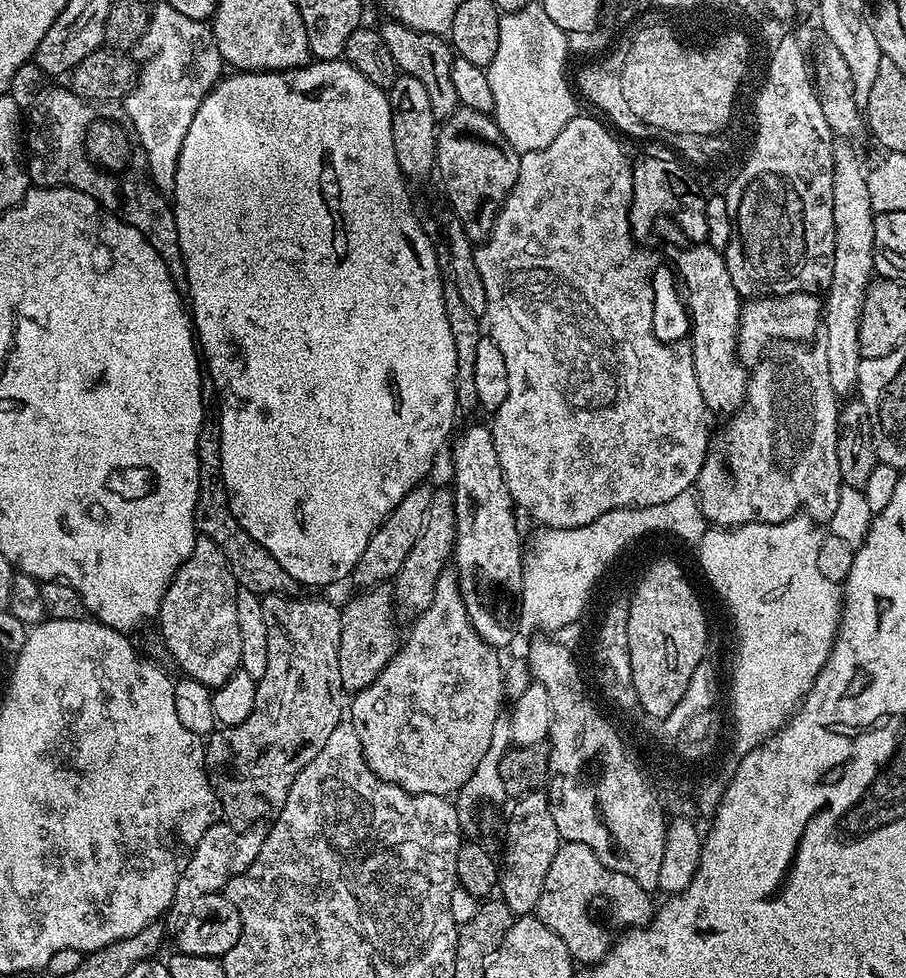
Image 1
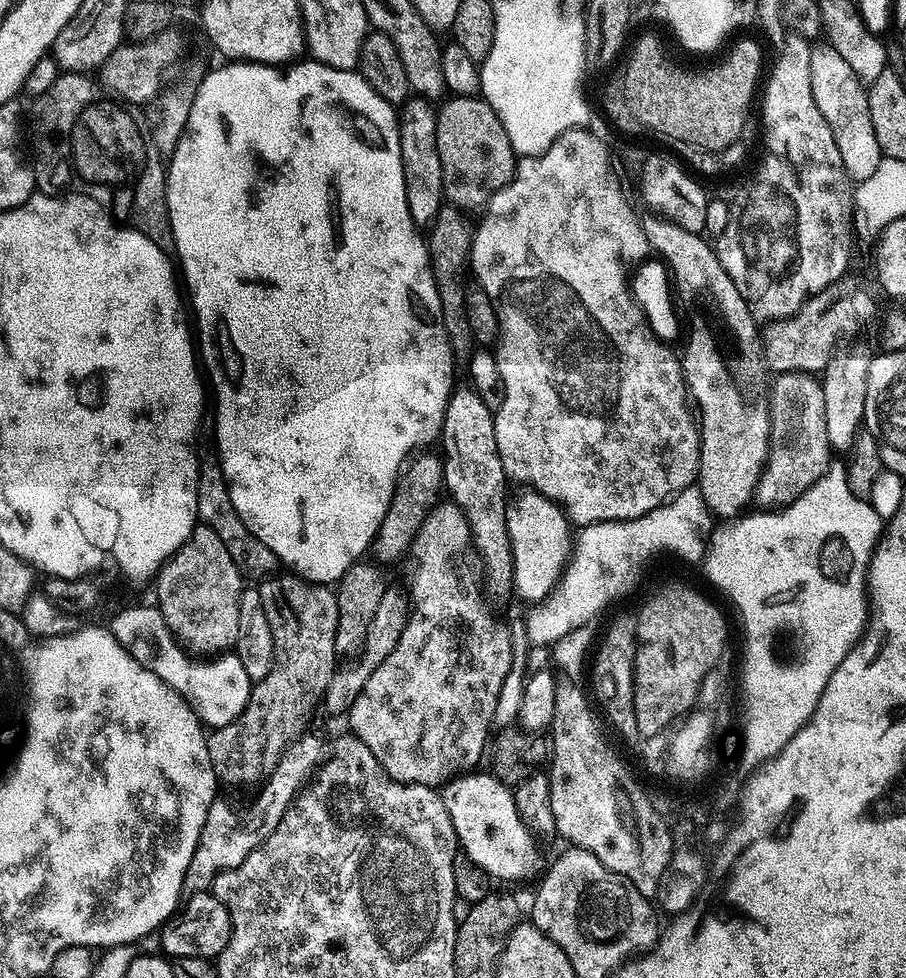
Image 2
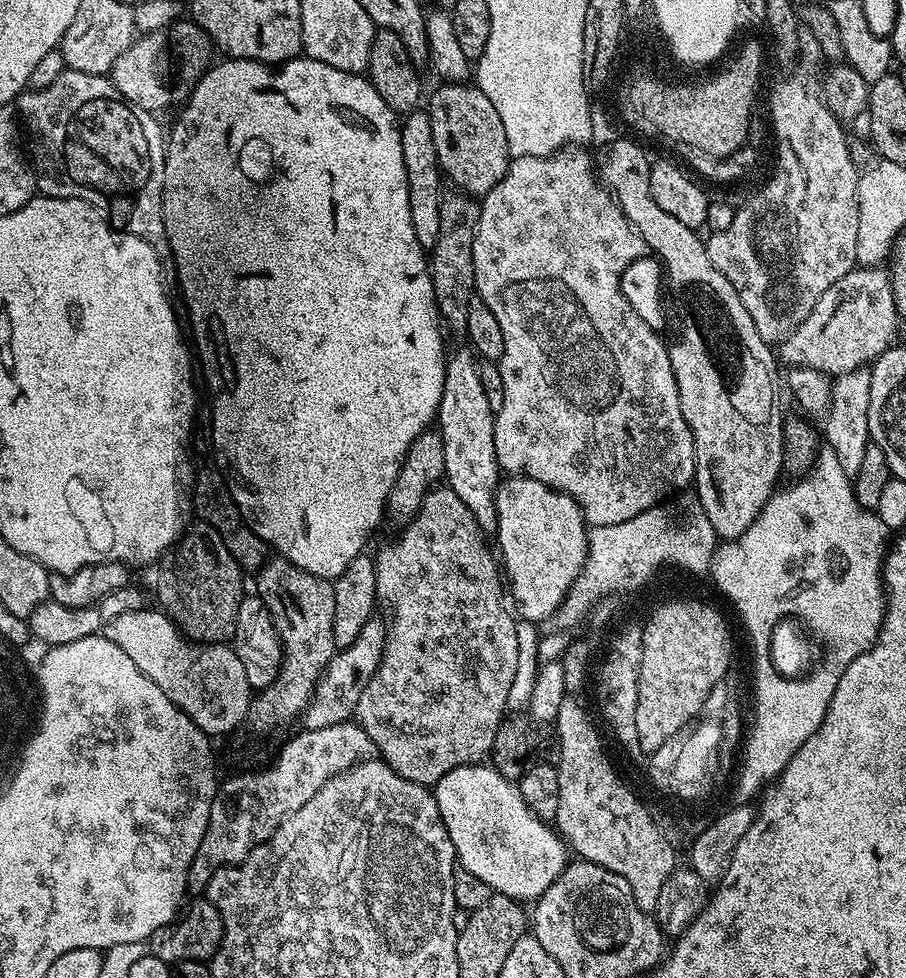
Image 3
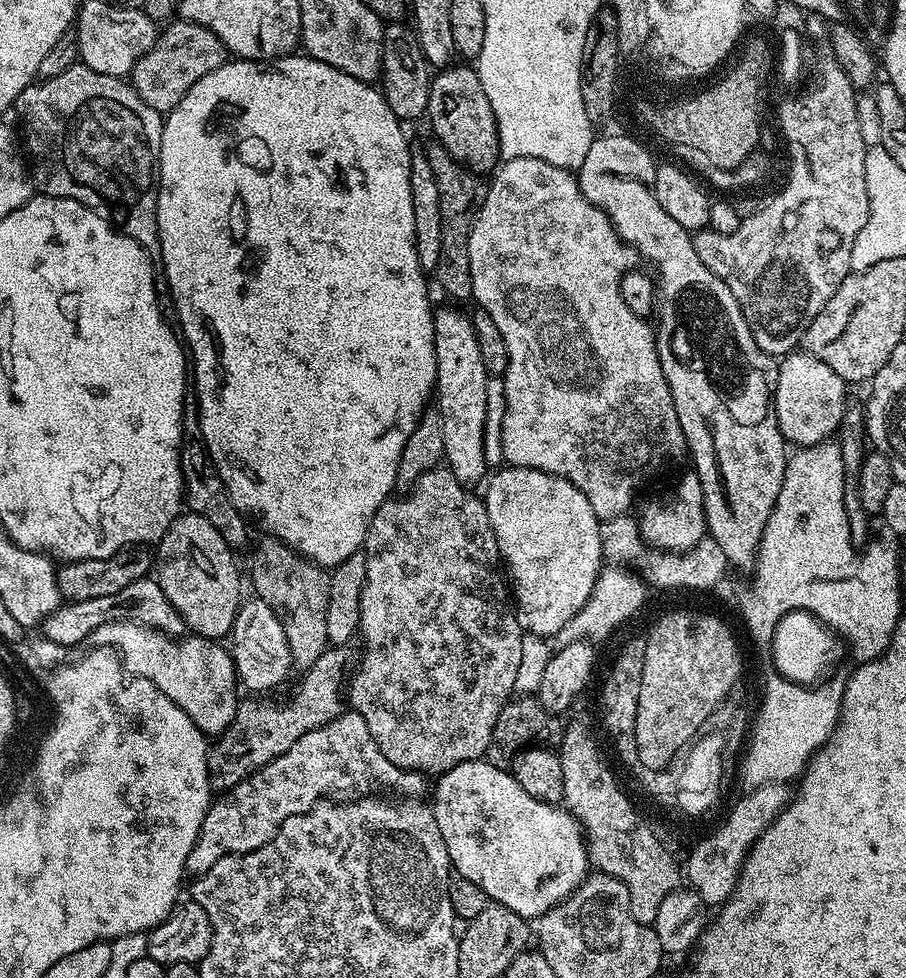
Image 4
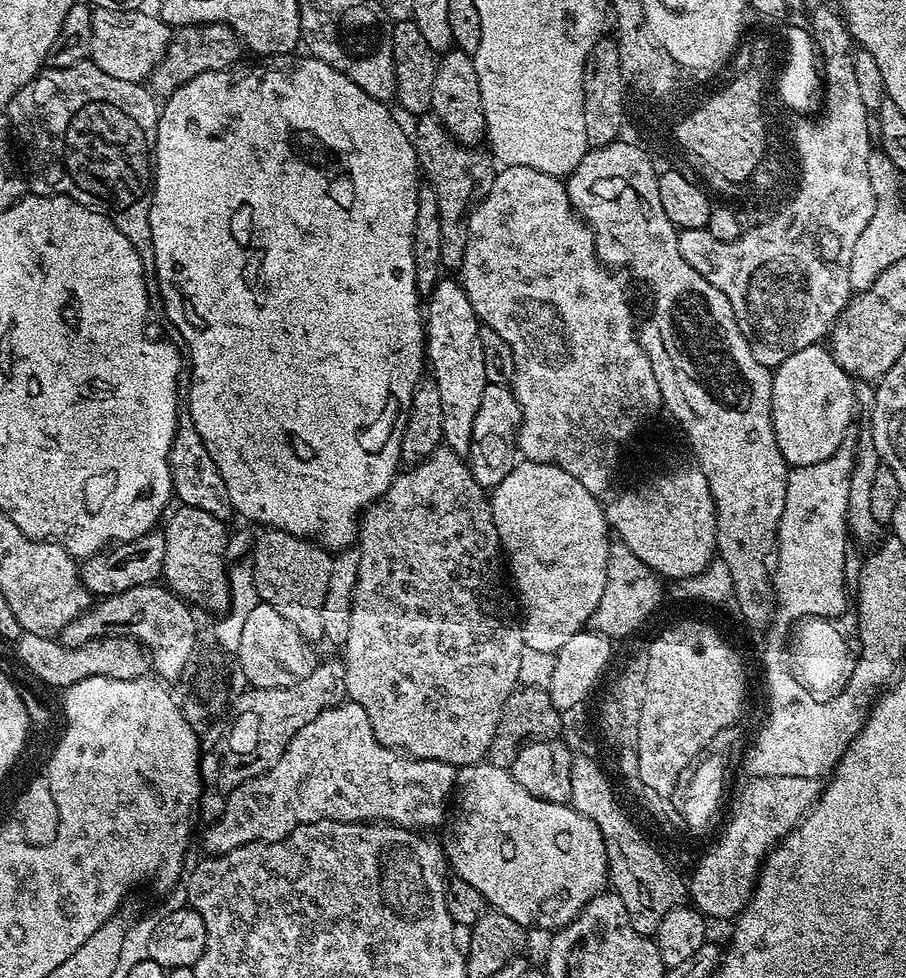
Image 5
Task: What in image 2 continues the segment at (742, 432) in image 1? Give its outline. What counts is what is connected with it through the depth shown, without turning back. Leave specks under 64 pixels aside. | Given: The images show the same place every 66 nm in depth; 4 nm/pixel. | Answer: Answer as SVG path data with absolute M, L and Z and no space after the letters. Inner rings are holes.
M782 372L771 381L768 390L768 455L760 470L754 500L761 509L772 510L791 504L810 486L821 480L830 467L834 449L827 438L826 406L823 404L823 386L815 375L807 372Z

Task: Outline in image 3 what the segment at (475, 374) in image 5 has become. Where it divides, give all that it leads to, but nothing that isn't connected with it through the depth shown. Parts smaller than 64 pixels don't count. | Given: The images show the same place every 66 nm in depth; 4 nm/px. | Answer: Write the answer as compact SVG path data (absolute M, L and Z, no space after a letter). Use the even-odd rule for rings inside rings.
M464 348L453 356L451 353L444 366L444 390L438 413L438 431L444 447L444 480L470 506L470 514L474 514L480 531L492 534L496 531L496 485L502 479L494 450L496 414L490 410L486 390L482 390L477 357Z

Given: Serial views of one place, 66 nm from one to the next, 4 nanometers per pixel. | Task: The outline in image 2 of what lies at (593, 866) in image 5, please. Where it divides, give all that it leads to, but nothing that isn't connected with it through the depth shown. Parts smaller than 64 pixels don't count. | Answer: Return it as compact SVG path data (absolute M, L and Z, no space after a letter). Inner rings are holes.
M480 771L461 774L455 780L450 780L443 785L444 805L454 822L456 839L463 855L470 857L478 866L482 866L482 870L486 870L489 876L497 881L516 880L526 875L532 868L532 859L536 856L536 850L532 846L534 836L520 820L513 789L507 788L497 776L491 775L487 771L484 771L485 773Z

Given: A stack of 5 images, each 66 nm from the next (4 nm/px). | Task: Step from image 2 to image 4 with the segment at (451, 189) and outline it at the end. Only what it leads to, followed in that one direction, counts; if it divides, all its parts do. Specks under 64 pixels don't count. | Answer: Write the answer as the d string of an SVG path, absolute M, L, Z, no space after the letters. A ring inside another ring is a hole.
M456 62L439 69L433 75L426 120L432 123L432 132L436 135L433 136L435 143L441 144L456 161L471 172L488 174L501 163L494 110L490 110L486 90L482 90L482 82L475 67Z

